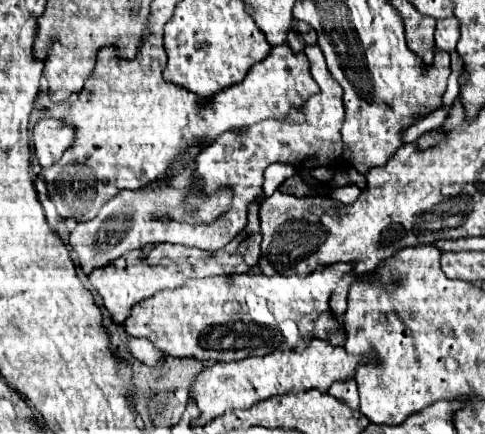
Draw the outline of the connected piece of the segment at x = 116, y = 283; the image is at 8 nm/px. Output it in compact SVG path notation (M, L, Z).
M256 199L250 203L248 221L254 221L254 227L250 227L250 225L244 227L242 233L238 237L234 237L234 241L230 241L220 251L208 253L202 249L160 243L152 251L148 251L146 255L144 255L144 249L140 247L140 249L134 249L128 255L120 257L118 261L112 261L110 265L106 265L106 269L98 269L98 271L90 273L90 281L92 281L94 289L100 293L108 311L112 313L112 319L116 323L122 323L130 315L130 309L136 303L152 297L156 291L178 287L188 279L202 279L202 277L210 277L210 275L250 271L258 263L258 257L262 255L262 251L260 251L262 233L260 233L260 221L258 221L260 203L262 203L262 199Z

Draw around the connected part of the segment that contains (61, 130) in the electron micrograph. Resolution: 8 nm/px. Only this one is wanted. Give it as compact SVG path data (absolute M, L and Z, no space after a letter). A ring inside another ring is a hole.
M40 119L32 129L32 137L36 159L46 169L74 143L74 129L70 129L62 119Z

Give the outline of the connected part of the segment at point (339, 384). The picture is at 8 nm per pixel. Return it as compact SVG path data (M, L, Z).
M334 381L334 385L328 389L330 395L340 397L342 401L348 401L352 409L358 407L358 387L356 381Z

